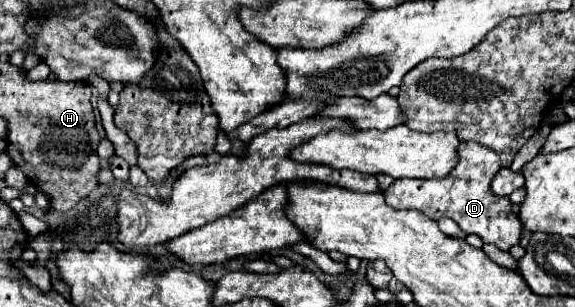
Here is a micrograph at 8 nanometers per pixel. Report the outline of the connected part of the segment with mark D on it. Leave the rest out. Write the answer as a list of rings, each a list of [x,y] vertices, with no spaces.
[[[463,141],[459,145],[459,165],[443,179],[397,179],[383,195],[393,209],[417,209],[431,219],[449,217],[467,235],[475,233],[483,243],[493,243],[503,251],[509,251],[519,243],[521,221],[511,211],[507,197],[495,197],[491,193],[491,179],[501,169],[499,155],[481,143]]]

